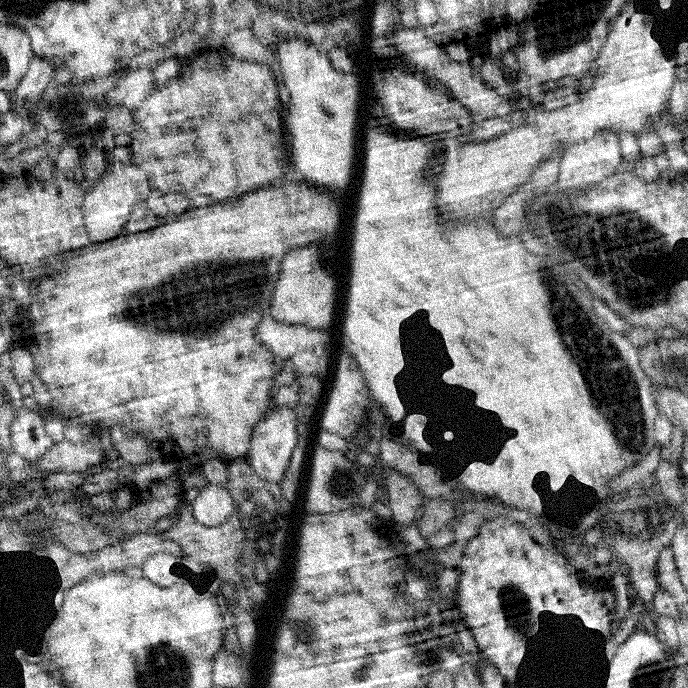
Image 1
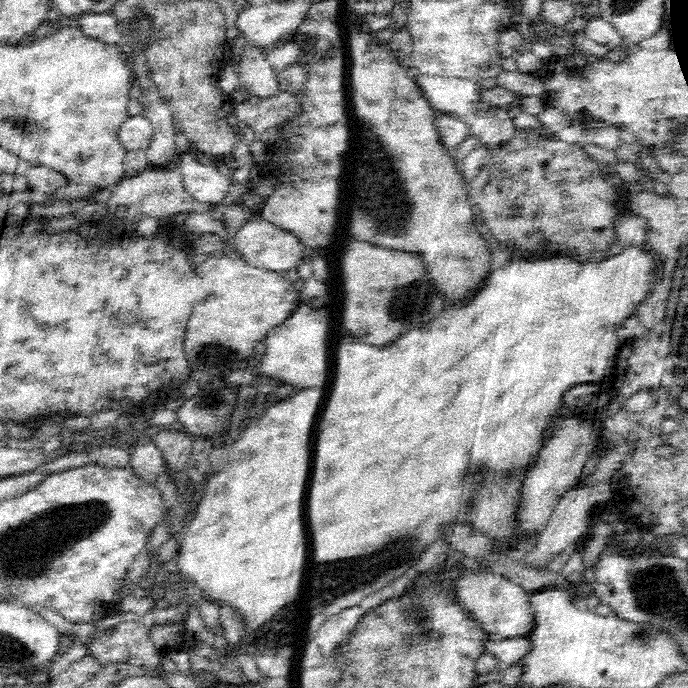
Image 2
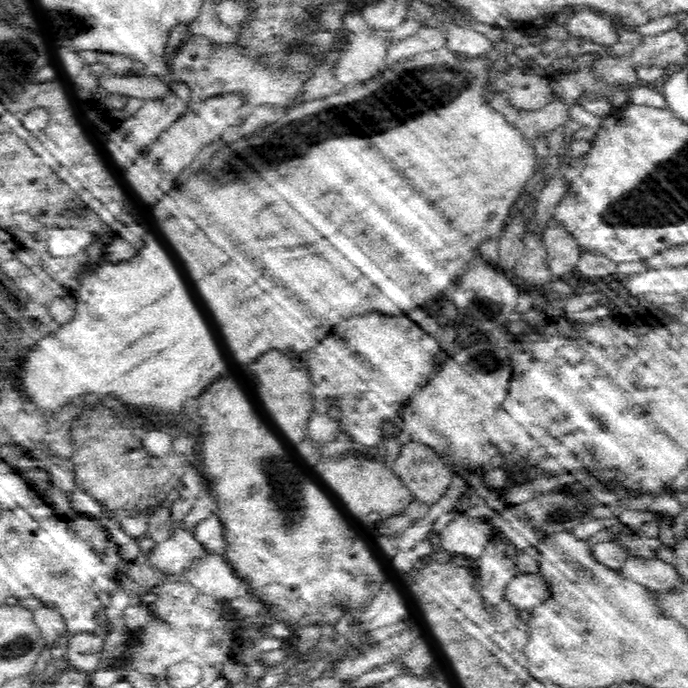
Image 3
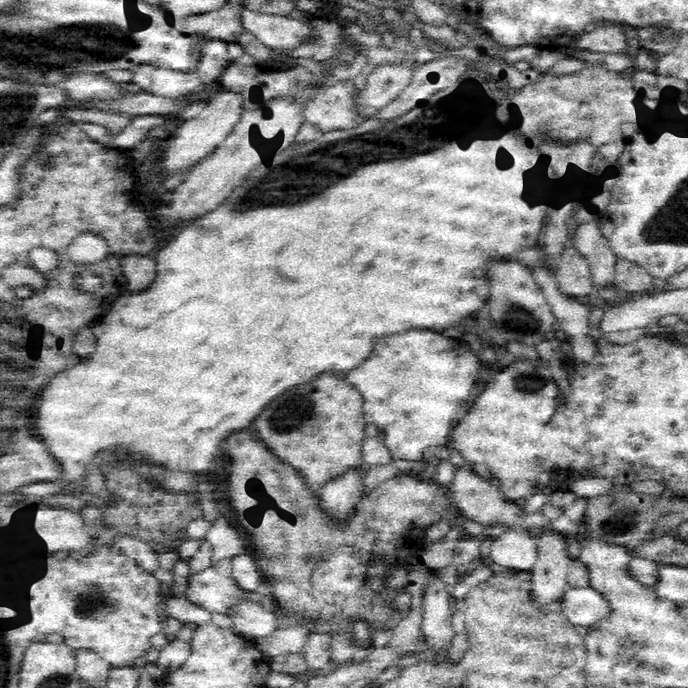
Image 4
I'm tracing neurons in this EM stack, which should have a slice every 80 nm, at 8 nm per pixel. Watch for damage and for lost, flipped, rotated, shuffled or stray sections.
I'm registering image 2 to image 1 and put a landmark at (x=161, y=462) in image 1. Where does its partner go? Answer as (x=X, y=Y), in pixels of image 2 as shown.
(x=250, y=140)

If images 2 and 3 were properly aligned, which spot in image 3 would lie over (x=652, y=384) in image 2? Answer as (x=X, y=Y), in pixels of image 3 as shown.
(x=50, y=257)

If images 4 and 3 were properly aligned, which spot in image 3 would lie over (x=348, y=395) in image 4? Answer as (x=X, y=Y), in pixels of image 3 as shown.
(x=300, y=378)

